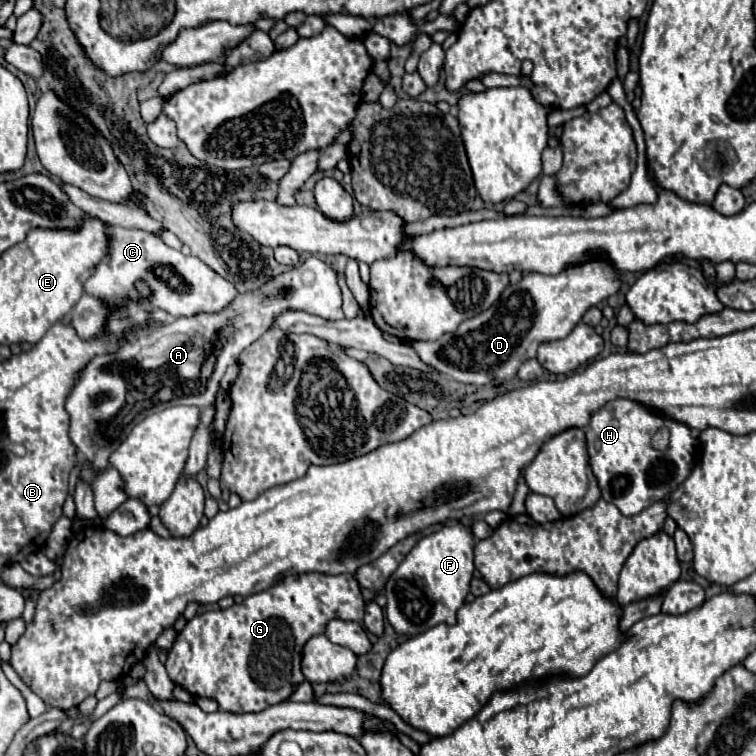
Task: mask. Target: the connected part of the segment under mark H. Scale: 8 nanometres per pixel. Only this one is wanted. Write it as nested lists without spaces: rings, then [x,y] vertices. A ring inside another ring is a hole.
[[[617,398],[595,412],[585,428],[585,434],[589,464],[599,484],[601,498],[615,504],[623,516],[635,516],[647,506],[667,500],[669,494],[675,492],[695,468],[697,440],[691,436],[691,428],[629,398]],[[661,428],[669,430],[669,448],[665,450],[657,450],[651,444],[653,436]],[[615,478],[625,478],[629,488],[617,490]]]

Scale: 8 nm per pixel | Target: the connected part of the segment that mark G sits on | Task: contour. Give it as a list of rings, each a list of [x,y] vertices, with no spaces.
[[[301,574],[289,576],[277,586],[247,596],[241,604],[233,604],[227,610],[209,610],[187,620],[185,628],[177,634],[167,654],[169,678],[189,690],[197,698],[213,698],[219,702],[219,710],[227,712],[259,712],[271,704],[287,700],[287,696],[305,680],[301,674],[301,648],[305,642],[321,634],[325,624],[333,618],[361,622],[365,614],[365,602],[361,598],[359,582],[349,574],[325,576],[325,574]]]

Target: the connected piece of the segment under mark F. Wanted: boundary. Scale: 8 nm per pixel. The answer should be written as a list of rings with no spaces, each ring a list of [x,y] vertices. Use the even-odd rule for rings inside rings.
[[[463,522],[443,524],[441,530],[427,534],[415,542],[411,552],[399,564],[385,584],[387,618],[399,634],[419,636],[429,628],[445,622],[455,624],[457,610],[469,594],[473,578],[473,548],[477,540]]]

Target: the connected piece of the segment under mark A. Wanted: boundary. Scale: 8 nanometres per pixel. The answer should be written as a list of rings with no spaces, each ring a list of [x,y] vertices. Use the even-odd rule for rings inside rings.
[[[311,256],[303,260],[303,264],[267,280],[259,290],[249,290],[247,294],[237,294],[231,300],[231,306],[219,310],[219,314],[195,314],[191,318],[171,318],[163,326],[155,326],[151,332],[139,332],[129,342],[123,342],[117,354],[95,356],[87,368],[81,372],[81,378],[73,386],[65,408],[71,414],[71,440],[97,470],[109,466],[109,456],[117,450],[117,446],[127,438],[135,424],[139,424],[145,416],[165,410],[169,406],[185,404],[205,408],[215,402],[215,392],[229,364],[235,364],[239,354],[255,342],[279,314],[287,310],[303,310],[325,320],[343,320],[341,310],[341,290],[337,286],[335,272],[319,258]]]

